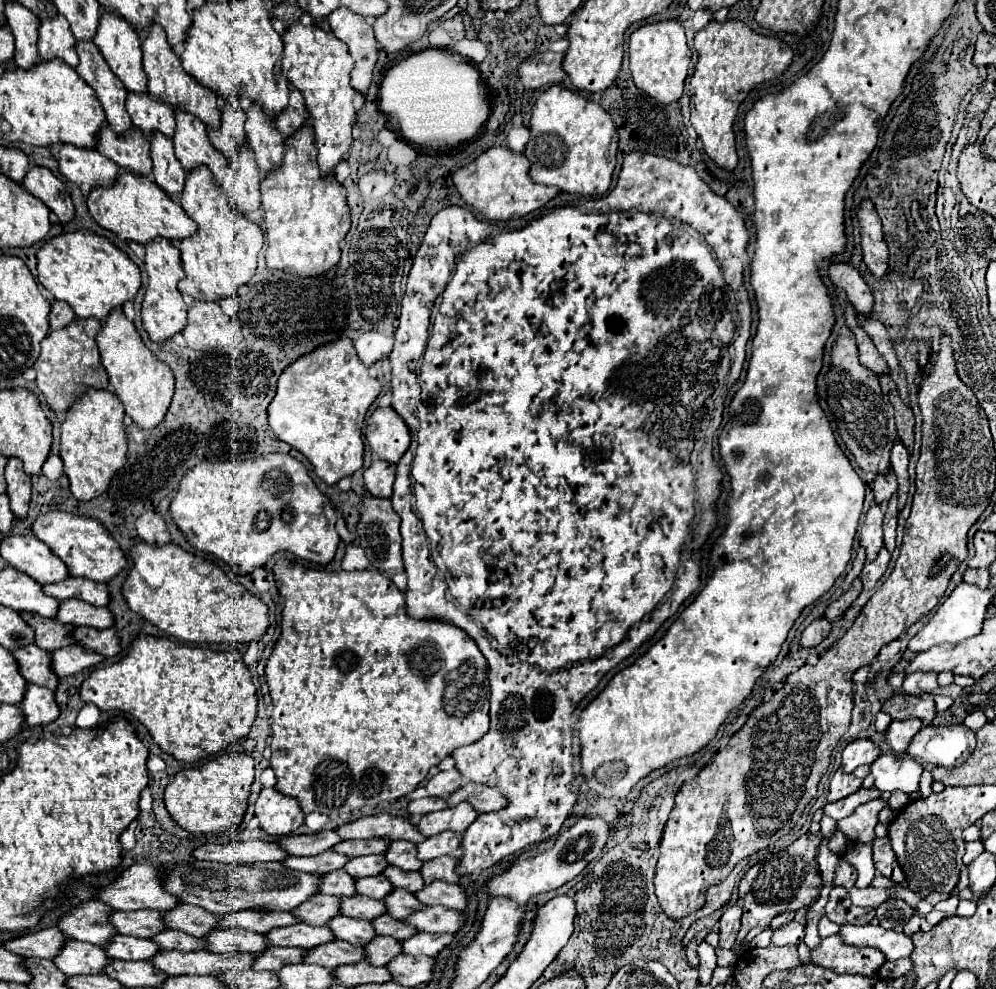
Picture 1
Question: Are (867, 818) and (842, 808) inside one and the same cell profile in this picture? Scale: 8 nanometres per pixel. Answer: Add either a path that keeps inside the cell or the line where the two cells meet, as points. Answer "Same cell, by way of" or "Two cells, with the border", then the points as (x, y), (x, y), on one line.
Two cells, with the border (838, 821), (842, 820), (843, 818), (847, 818), (847, 816), (850, 816), (859, 806), (862, 806), (865, 802), (880, 798)

